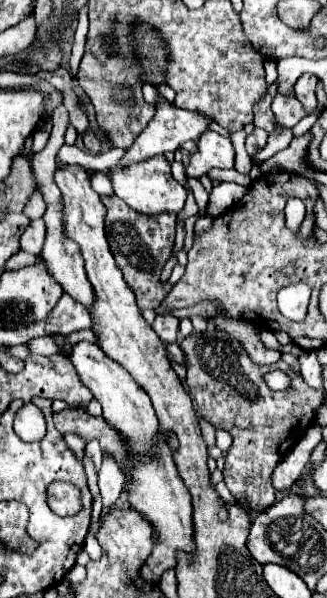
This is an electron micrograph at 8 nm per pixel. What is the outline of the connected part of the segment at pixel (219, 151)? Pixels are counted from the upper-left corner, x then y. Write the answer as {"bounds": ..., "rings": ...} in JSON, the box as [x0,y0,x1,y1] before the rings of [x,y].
{"bounds":[186,131,234,177],"rings":[[[214,131],[202,133],[198,141],[196,153],[190,157],[190,165],[186,167],[188,177],[202,177],[210,169],[232,169],[234,167],[234,147],[228,137],[222,137]]]}

